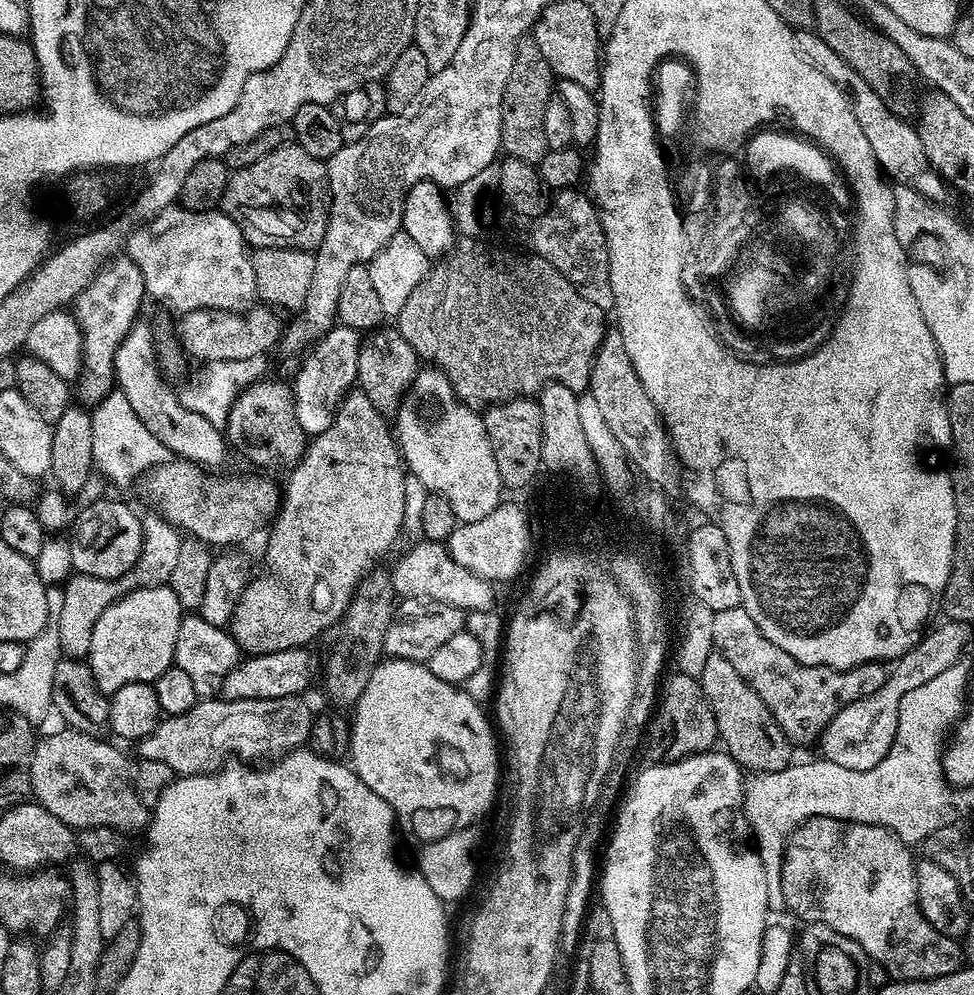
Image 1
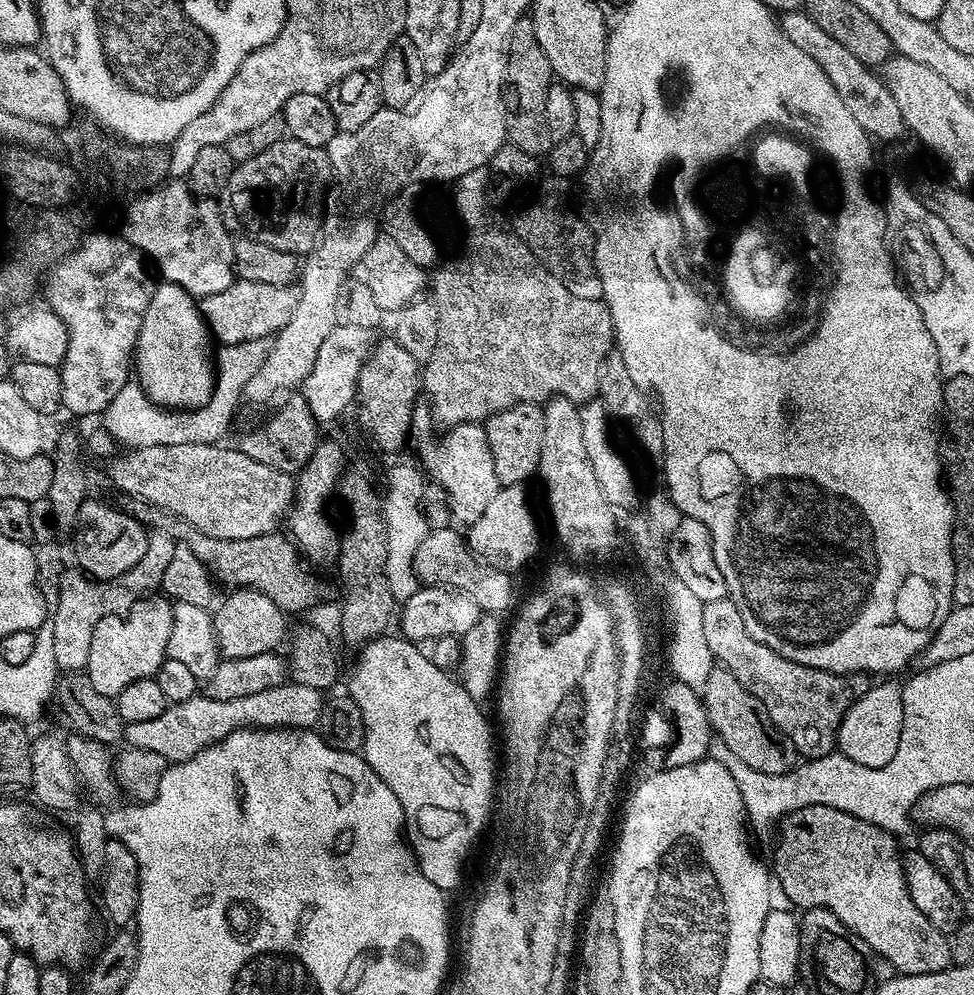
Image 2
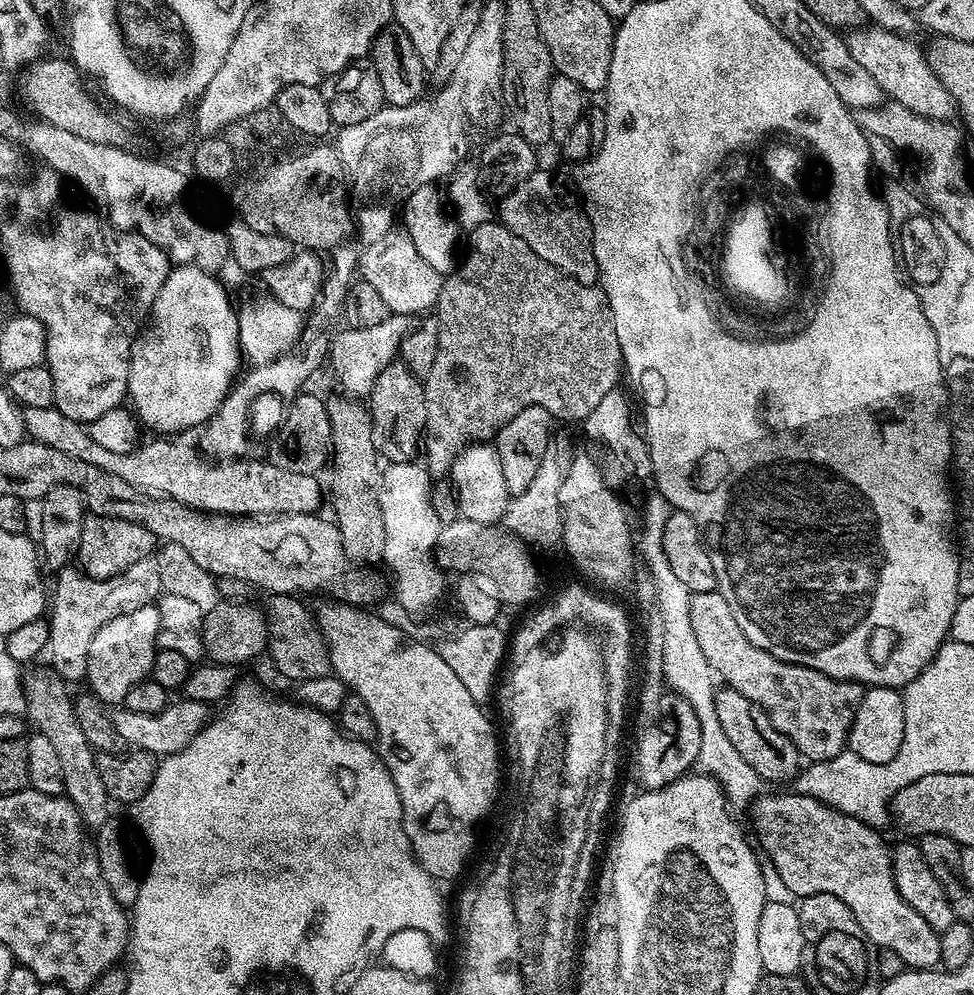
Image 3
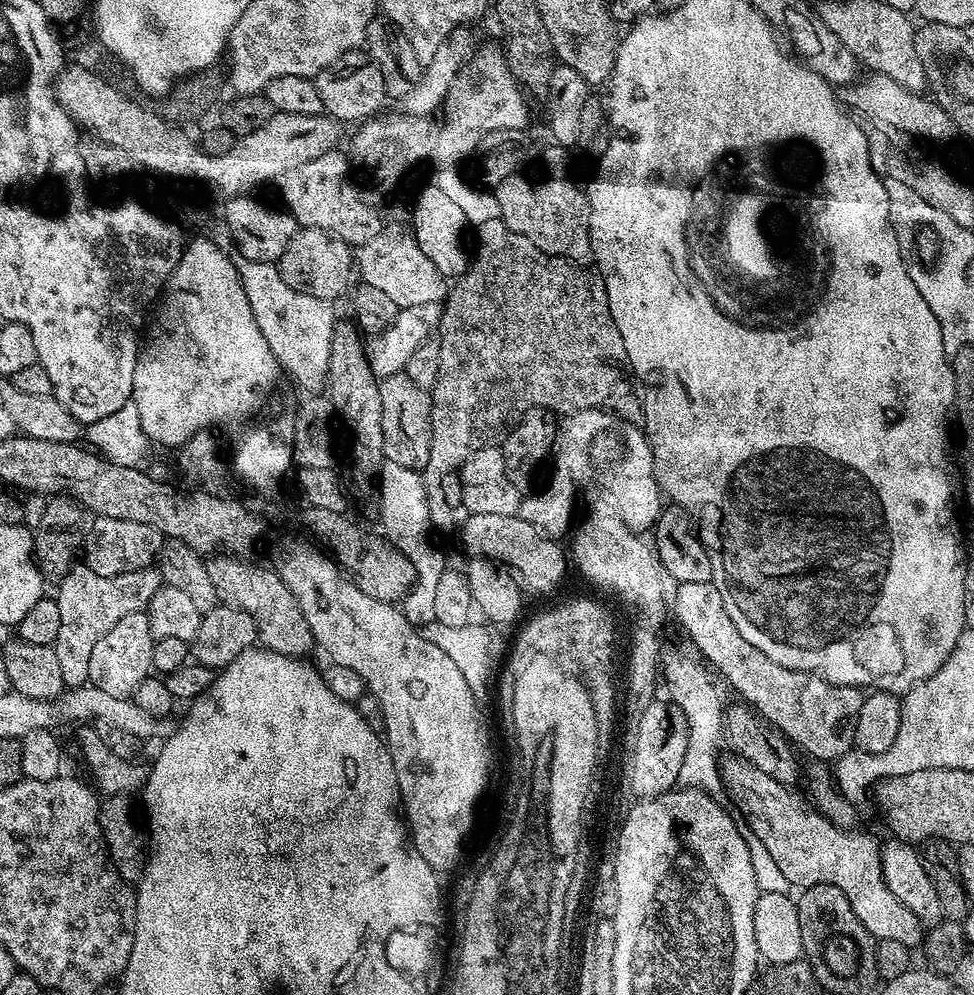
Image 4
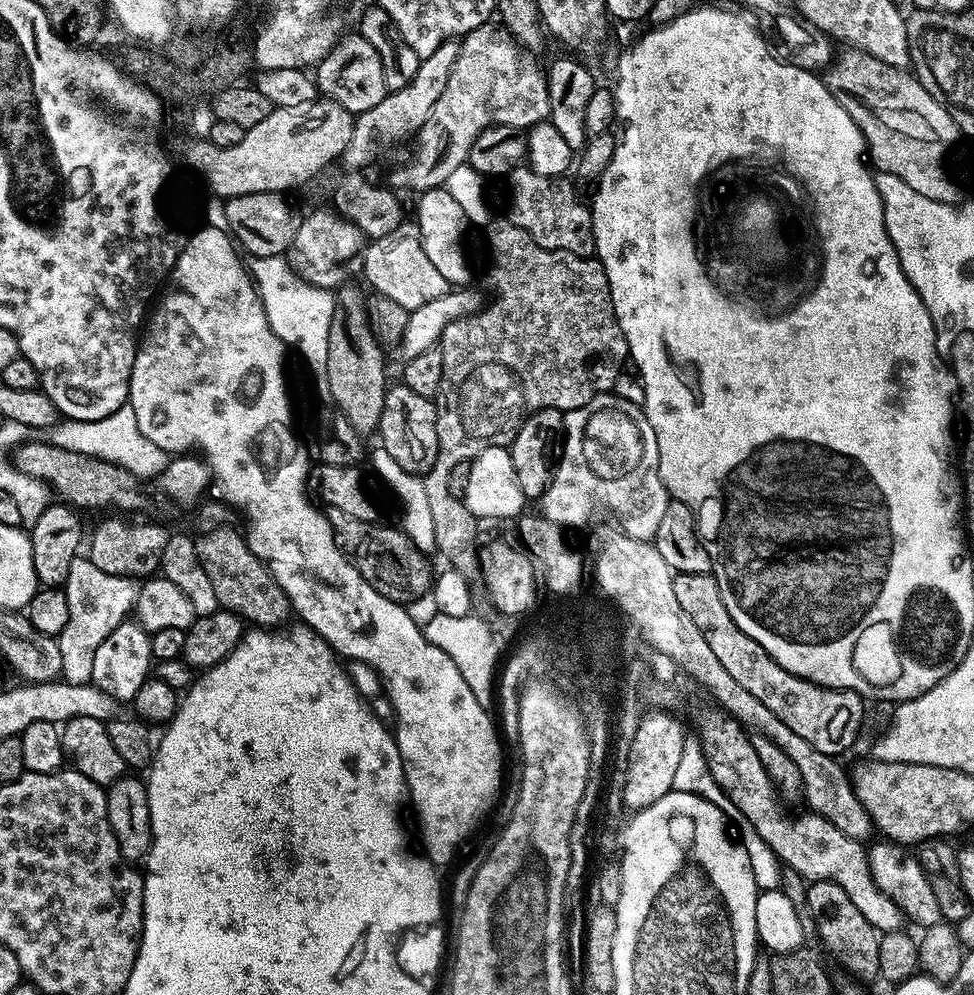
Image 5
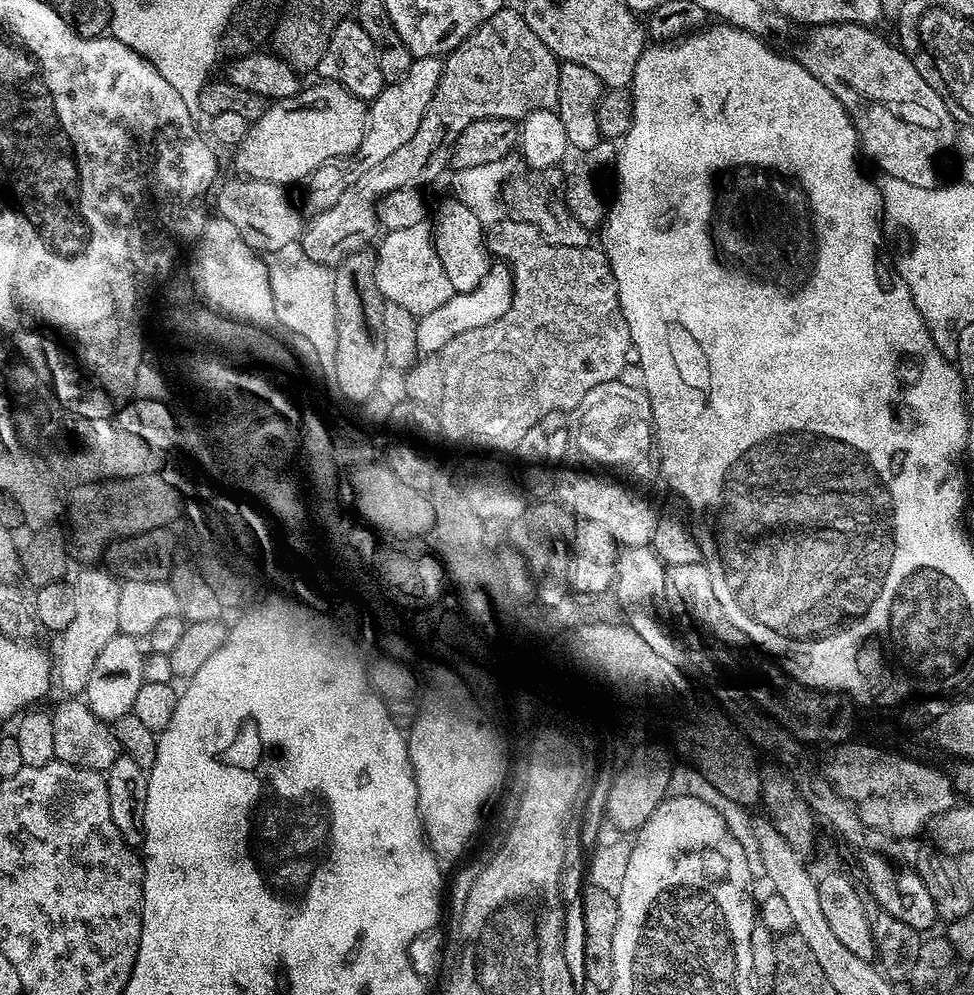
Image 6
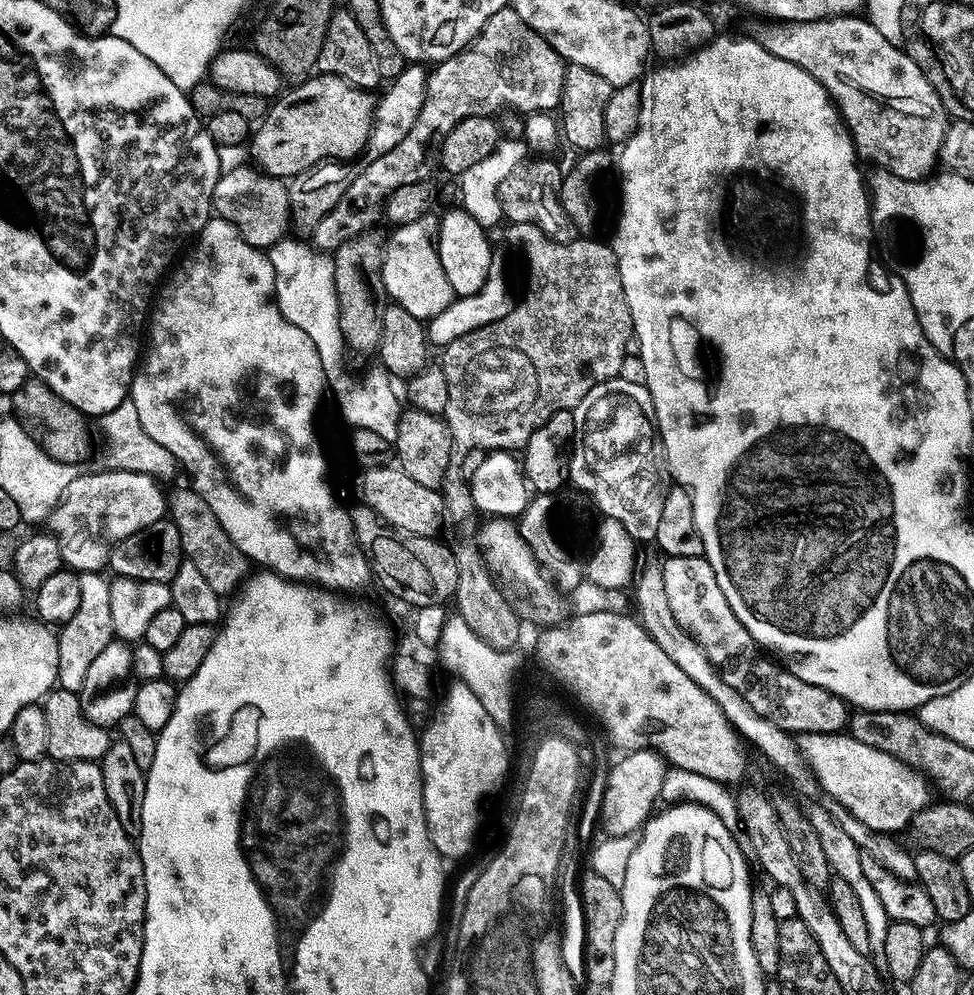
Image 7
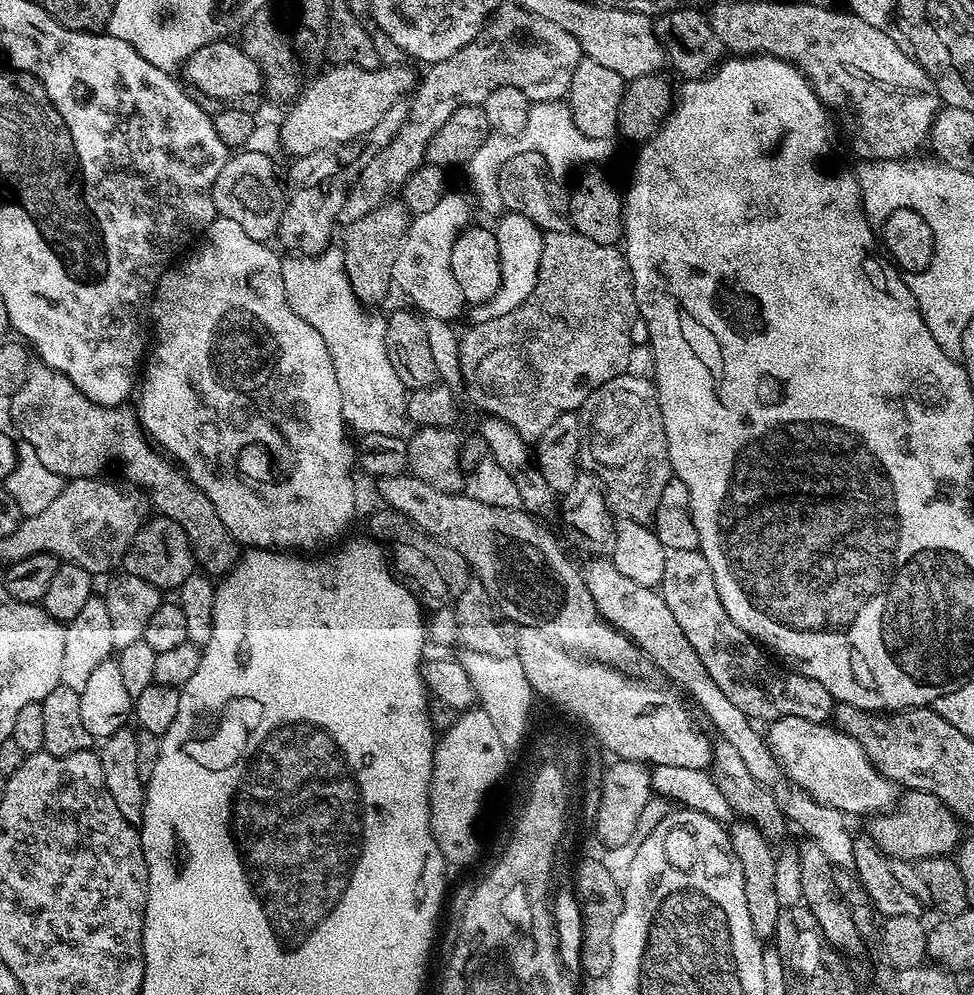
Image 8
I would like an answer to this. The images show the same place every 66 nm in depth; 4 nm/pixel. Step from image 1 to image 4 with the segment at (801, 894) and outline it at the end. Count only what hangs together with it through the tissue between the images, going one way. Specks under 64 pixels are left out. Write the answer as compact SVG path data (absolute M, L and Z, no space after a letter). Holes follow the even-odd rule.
M733 758L726 764L726 792L736 804L740 804L739 819L754 832L755 837L766 846L774 858L778 870L792 886L803 890L810 886L829 884L838 886L850 898L854 914L870 930L877 941L894 939L909 946L919 945L925 939L925 929L890 894L880 869L881 845L861 830L839 828L813 807L805 797L799 796L789 785L774 782L770 774L762 774L758 766L749 760Z

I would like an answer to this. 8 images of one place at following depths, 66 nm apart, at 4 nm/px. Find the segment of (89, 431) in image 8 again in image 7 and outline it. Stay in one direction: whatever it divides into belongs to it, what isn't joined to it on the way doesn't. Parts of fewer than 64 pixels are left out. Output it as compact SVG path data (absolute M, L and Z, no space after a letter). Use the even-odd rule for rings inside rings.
M30 378L17 392L11 393L11 397L12 411L16 420L25 431L34 433L46 455L58 463L66 464L83 464L89 459L87 457L89 421L50 386L37 378ZM185 486L174 489L172 494L170 492L167 497L167 511L180 531L185 557L192 560L198 570L202 570L206 583L221 598L227 597L227 592L235 593L249 575L250 562L240 553L238 546L230 542L230 534L226 534L226 530L222 530L222 522L214 518L214 510L206 506L206 502L196 493L195 488Z

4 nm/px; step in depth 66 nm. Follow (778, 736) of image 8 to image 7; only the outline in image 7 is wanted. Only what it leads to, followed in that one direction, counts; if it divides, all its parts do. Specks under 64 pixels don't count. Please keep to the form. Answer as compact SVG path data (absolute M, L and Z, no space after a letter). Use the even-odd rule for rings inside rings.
M802 732L795 737L795 742L813 772L819 791L824 791L830 801L844 807L871 830L899 834L930 803L929 781L901 760L882 750L874 750L874 746L865 746L858 738L838 732Z

